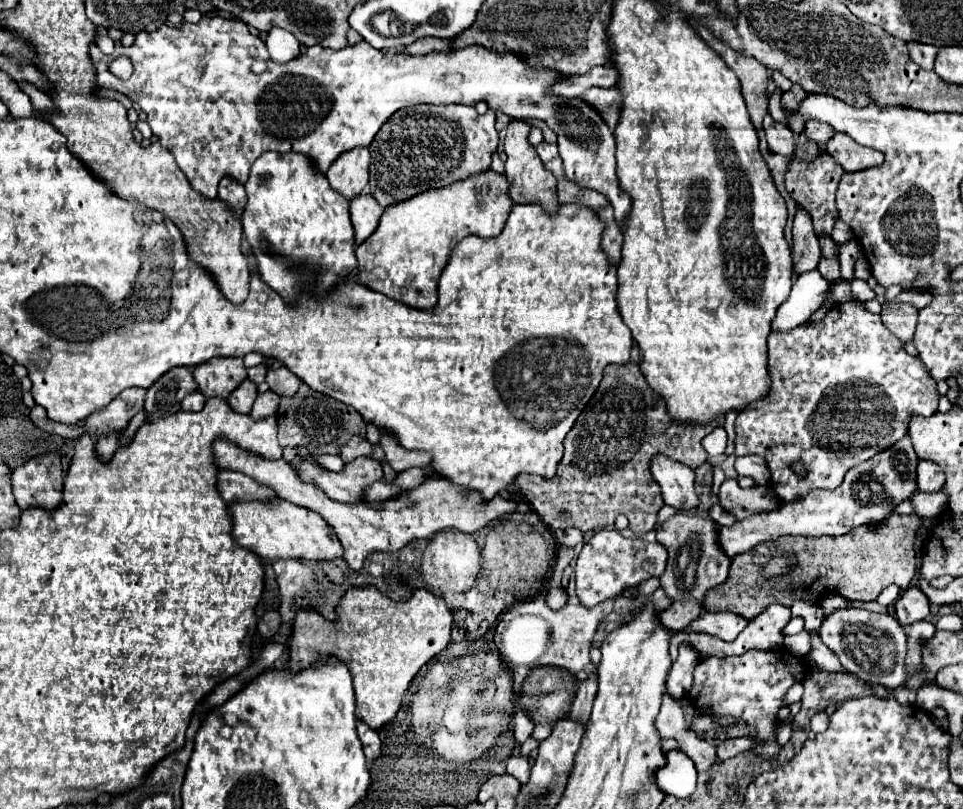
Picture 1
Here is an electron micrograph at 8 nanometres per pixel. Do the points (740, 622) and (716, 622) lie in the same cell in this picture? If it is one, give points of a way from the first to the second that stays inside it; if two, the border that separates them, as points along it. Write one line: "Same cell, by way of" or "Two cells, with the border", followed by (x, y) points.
Same cell, by way of (739, 628), (730, 625)

